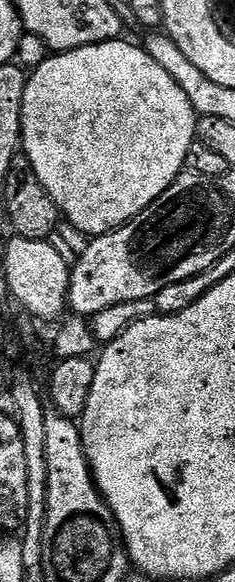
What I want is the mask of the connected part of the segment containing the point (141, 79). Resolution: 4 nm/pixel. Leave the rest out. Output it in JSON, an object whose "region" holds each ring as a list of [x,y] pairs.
{"region":[[[124,38],[103,41],[101,44],[82,46],[78,49],[70,49],[68,52],[57,52],[49,55],[37,68],[31,69],[24,85],[24,97],[22,98],[22,114],[20,115],[20,134],[22,137],[22,152],[28,155],[27,163],[30,165],[32,175],[43,188],[54,198],[54,202],[60,207],[63,219],[69,220],[80,232],[85,232],[85,237],[95,238],[105,236],[113,232],[126,222],[134,219],[139,212],[146,210],[146,206],[154,203],[168,187],[171,186],[180,173],[185,171],[188,163],[188,151],[198,140],[198,117],[190,104],[190,98],[182,92],[182,86],[150,58],[150,54],[144,51],[139,43],[127,44]]]}

